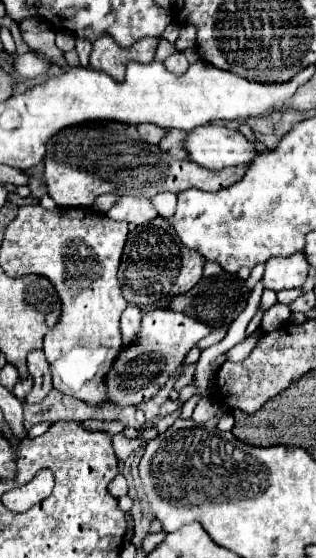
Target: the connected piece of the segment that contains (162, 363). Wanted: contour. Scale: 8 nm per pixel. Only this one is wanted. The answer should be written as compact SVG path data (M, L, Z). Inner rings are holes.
M171 309L145 311L137 339L131 345L125 345L119 349L117 359L113 361L109 373L105 375L109 401L121 407L149 401L153 395L159 393L161 387L165 387L167 379L181 367L187 353L209 333L211 333L211 327L183 313L175 313Z

